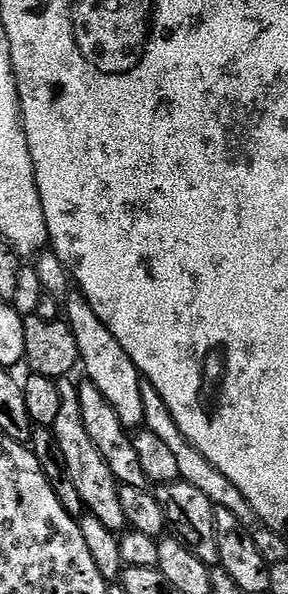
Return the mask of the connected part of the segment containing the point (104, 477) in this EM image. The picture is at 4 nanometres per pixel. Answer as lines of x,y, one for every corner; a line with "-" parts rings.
61,418
53,423
52,432
65,457
70,478
84,504
84,509
88,513
93,513
107,529
114,532
122,531
126,527
126,522
121,500
119,500
120,484
109,470
109,466
103,460
97,446
91,442
87,430
84,426
79,426
75,422
75,418

